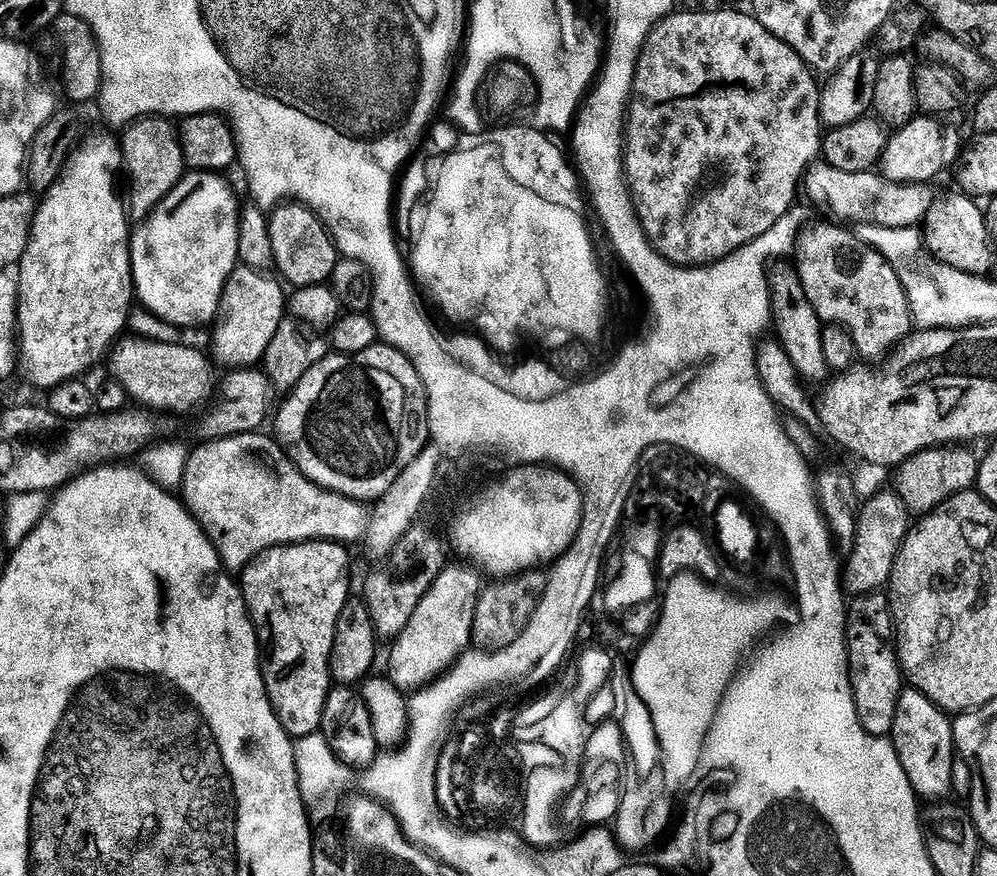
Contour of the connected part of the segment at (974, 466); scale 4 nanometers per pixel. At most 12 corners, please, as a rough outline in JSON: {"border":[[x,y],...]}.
{"border":[[964,446],[922,449],[898,468],[911,513],[933,512],[977,483]]}

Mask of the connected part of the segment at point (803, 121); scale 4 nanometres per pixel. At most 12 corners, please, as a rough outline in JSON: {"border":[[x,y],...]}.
{"border":[[755,15],[640,52],[632,205],[677,266],[793,211],[822,88]]}

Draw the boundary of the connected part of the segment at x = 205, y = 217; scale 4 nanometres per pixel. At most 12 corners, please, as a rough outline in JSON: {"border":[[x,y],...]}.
{"border":[[189,171],[130,236],[135,295],[177,330],[215,321],[238,203]]}

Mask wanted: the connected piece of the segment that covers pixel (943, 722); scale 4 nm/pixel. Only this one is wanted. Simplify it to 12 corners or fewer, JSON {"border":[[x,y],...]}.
{"border":[[903,691],[890,739],[917,797],[953,795],[954,724]]}

